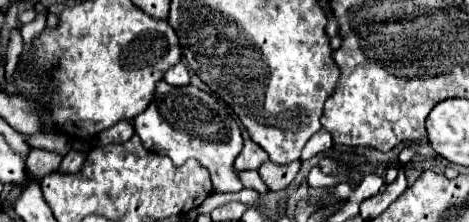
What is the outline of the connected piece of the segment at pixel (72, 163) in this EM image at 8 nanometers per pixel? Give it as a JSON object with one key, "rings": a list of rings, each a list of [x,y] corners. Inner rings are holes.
{"rings":[[[75,150],[67,152],[65,158],[63,158],[63,162],[61,162],[61,166],[59,166],[59,172],[63,172],[63,174],[73,174],[73,172],[81,170],[85,158],[87,158],[87,156],[81,154],[81,152],[75,152]]]}

